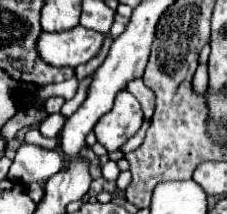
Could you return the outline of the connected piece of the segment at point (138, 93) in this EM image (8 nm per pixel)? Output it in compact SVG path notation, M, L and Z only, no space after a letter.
M133 80L127 90L139 100L141 108L143 108L143 114L145 114L145 120L151 120L153 112L155 112L155 92L151 88L147 88L143 84L143 80Z

